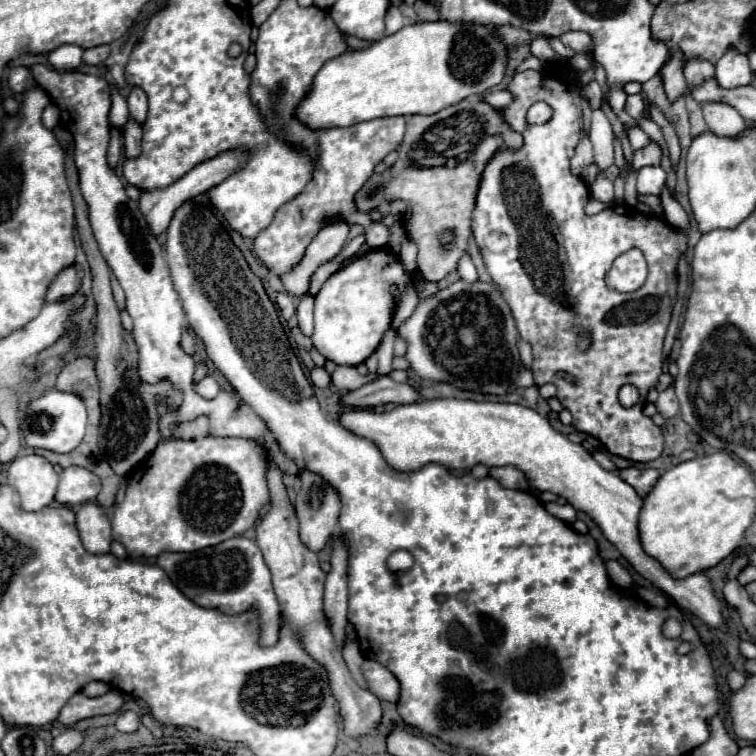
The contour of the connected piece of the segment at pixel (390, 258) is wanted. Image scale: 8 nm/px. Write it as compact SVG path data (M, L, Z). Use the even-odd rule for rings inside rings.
M388 248L370 250L348 268L332 274L314 296L312 346L338 366L362 364L378 348L408 282L410 276L406 274L404 264ZM394 282L400 286L398 294L390 292Z

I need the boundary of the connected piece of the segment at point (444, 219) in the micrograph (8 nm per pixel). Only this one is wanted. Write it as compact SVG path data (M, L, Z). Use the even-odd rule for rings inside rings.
M470 96L432 116L406 116L406 134L398 148L398 160L366 180L354 198L356 210L372 212L384 200L404 200L408 204L404 216L406 236L418 246L418 266L426 280L440 280L456 270L458 258L466 254L468 238L472 236L470 214L480 174L492 154L504 146L522 146L522 136L510 130L498 110L478 96ZM446 230L454 232L456 240L442 244L438 238Z

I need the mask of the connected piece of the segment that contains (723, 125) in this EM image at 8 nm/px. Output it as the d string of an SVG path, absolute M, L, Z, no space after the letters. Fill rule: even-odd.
M706 102L702 104L702 112L710 132L716 136L738 138L748 128L748 122L738 114L738 110L734 110L728 104Z

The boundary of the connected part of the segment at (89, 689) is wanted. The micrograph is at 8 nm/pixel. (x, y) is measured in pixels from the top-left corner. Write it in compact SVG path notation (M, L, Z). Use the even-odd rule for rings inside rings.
M90 682L90 684L86 684L84 688L82 688L82 692L86 694L86 696L102 696L102 694L106 694L110 690L110 686L106 686L106 682Z

